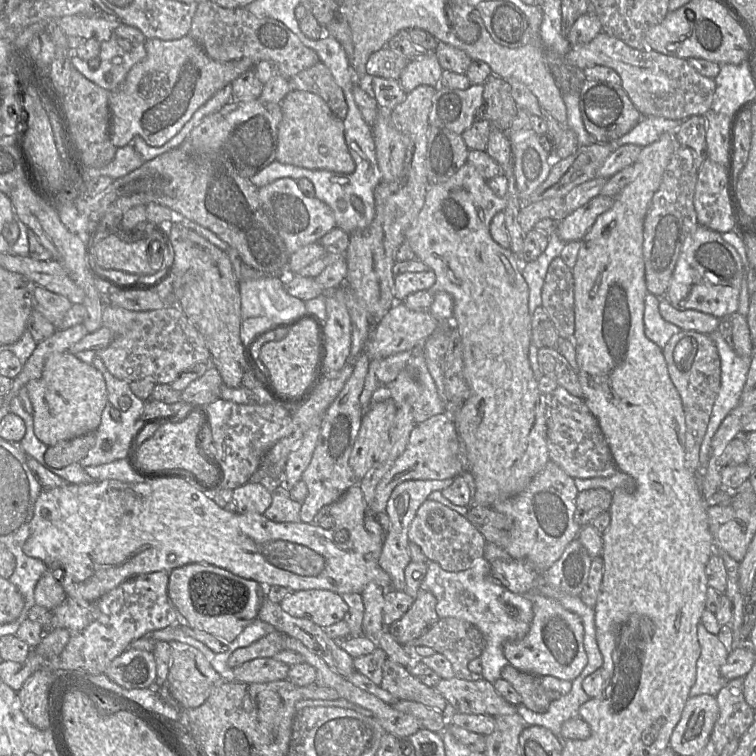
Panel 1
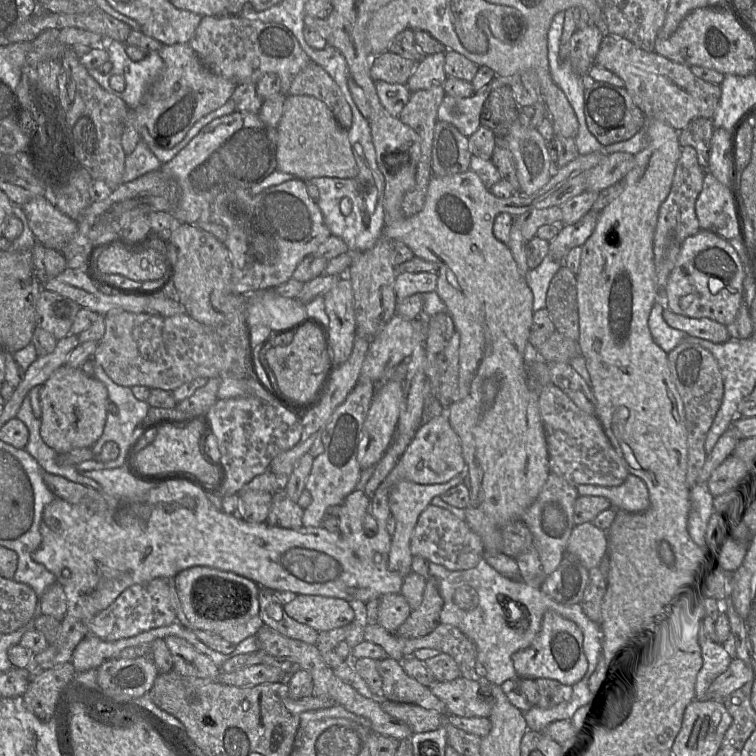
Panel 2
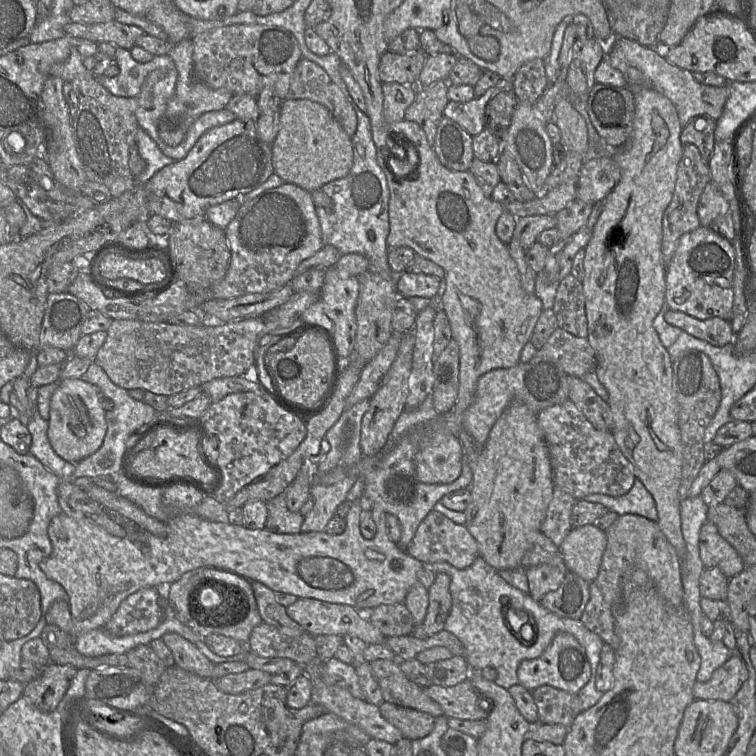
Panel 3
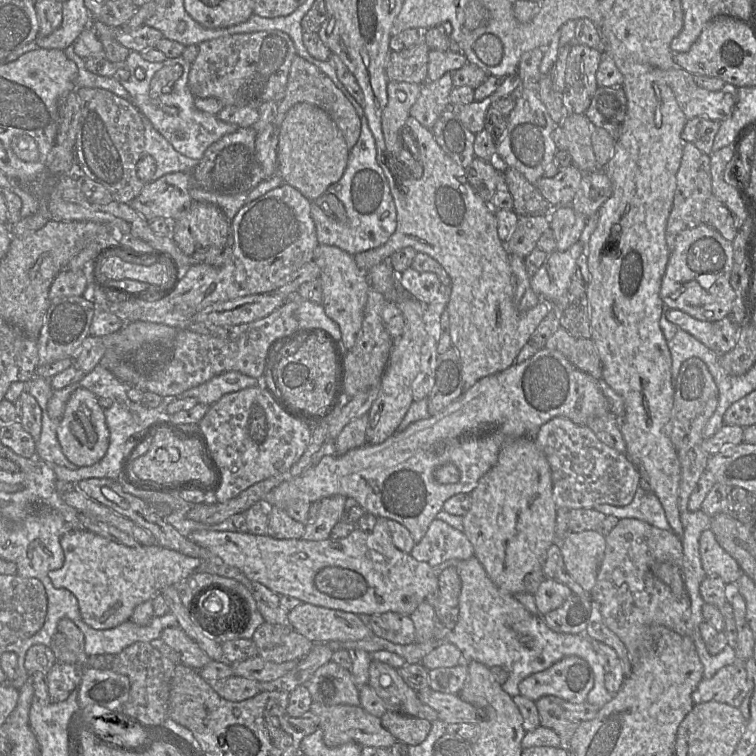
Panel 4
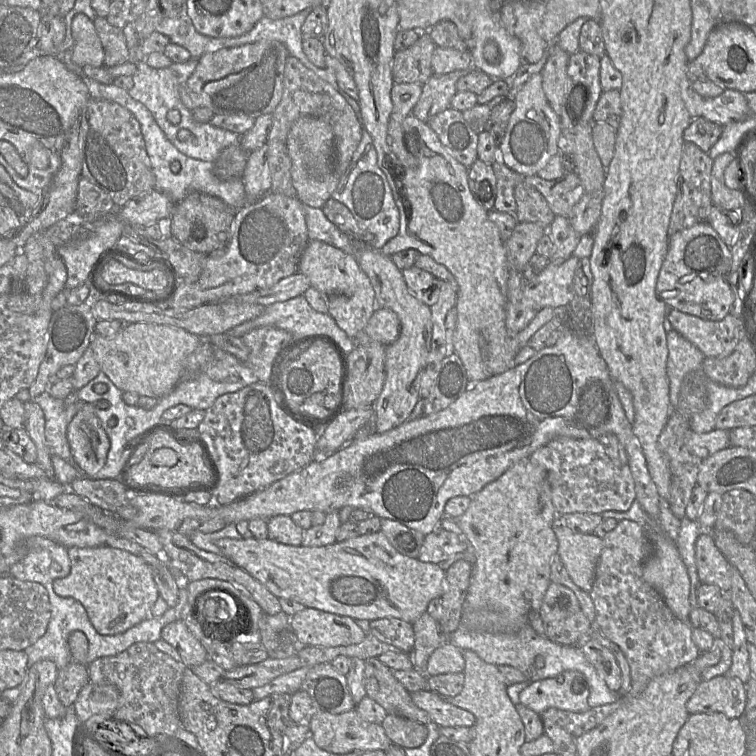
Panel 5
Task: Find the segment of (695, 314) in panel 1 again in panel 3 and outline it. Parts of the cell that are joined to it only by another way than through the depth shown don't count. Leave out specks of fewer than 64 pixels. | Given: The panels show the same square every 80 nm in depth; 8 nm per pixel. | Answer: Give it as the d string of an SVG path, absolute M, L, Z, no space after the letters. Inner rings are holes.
M668 310L664 318L667 323L713 346L722 347L735 340L730 322L719 317L699 320L681 311Z

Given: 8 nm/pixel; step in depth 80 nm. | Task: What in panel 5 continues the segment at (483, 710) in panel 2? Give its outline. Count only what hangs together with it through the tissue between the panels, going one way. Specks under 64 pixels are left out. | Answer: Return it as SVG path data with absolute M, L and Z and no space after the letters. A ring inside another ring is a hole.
M429 688L411 693L411 699L418 708L426 711L431 721L439 727L473 727L475 724L475 717L472 713L449 703Z

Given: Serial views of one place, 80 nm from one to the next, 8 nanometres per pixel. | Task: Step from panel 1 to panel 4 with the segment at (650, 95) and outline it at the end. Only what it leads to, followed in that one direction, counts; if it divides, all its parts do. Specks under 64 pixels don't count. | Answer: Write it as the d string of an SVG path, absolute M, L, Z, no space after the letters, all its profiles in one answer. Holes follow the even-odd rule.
M682 68L665 71L664 79L673 90L677 103L687 120L700 116L713 121L723 122L732 115L738 101L738 88L735 86L725 84L720 91L708 91L699 87L695 83L693 75Z

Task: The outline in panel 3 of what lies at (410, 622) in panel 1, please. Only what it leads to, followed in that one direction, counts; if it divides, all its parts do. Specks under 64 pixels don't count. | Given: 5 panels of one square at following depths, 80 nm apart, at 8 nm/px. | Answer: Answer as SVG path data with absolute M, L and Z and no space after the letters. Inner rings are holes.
M437 573L428 589L428 609L424 621L415 625L412 636L429 638L444 630L446 620L452 607L450 594L451 578L446 573Z

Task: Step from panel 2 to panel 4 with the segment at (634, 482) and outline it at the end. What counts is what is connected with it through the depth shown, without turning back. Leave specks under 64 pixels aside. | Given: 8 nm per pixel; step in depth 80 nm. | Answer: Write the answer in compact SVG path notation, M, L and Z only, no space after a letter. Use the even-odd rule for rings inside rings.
M642 481L633 500L628 505L618 507L610 504L599 504L595 505L594 508L606 516L612 515L618 519L635 518L657 528L671 531L660 500Z

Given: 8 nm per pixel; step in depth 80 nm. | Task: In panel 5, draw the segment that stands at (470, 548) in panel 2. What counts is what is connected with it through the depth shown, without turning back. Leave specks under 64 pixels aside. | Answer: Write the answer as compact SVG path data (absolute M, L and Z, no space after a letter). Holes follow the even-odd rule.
M439 525L425 536L418 560L439 565L467 548L468 544L462 535L445 530Z

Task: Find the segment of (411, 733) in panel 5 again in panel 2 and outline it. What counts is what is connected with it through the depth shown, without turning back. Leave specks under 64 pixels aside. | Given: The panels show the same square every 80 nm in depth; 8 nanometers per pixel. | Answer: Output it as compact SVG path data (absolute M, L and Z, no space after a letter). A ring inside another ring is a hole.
M381 700L381 707L390 716L407 724L413 733L434 731L444 724L440 713L415 704Z

